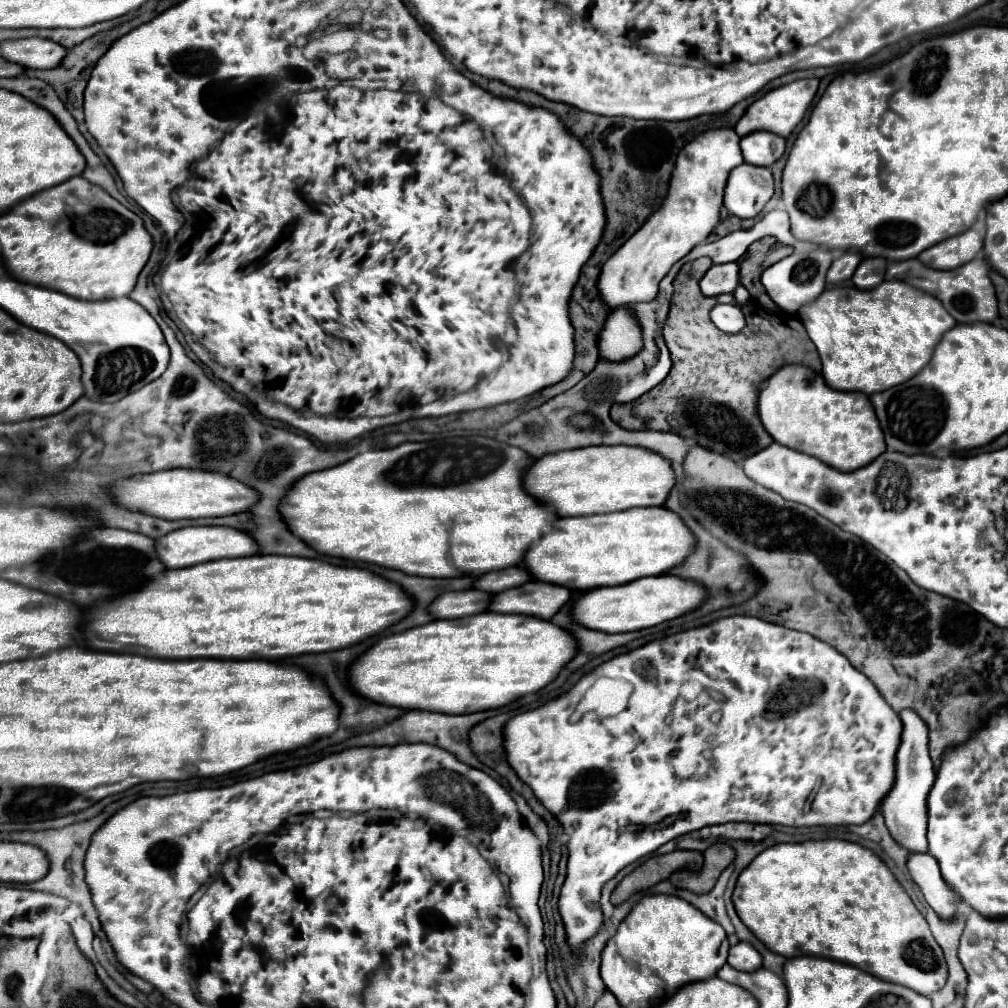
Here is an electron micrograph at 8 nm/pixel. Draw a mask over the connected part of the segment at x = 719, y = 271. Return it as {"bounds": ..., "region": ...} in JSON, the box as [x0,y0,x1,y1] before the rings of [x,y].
{"bounds":[700,262,738,296],"region":[[[726,262],[726,264],[712,264],[710,270],[700,280],[700,288],[706,296],[716,296],[724,292],[734,292],[738,286],[738,264]]]}

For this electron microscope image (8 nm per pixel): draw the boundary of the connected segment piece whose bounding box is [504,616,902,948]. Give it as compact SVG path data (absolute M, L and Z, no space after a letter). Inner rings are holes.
M730 616L730 618L720 618L720 620L716 620L716 622L708 624L708 626L694 628L692 632L682 632L682 634L674 634L674 636L668 636L668 638L662 638L662 640L654 640L654 642L650 642L650 644L646 644L646 646L634 650L634 652L628 652L628 654L616 656L614 660L610 660L610 662L602 664L600 668L596 668L592 674L582 676L582 678L568 692L566 692L564 696L556 698L556 702L552 700L552 702L548 702L548 704L544 704L544 706L540 706L540 708L536 708L536 710L528 710L528 712L524 712L524 714L514 716L514 718L506 724L504 734L506 734L506 738L504 738L504 748L506 748L506 752L508 752L508 762L512 764L512 768L516 770L516 774L518 774L518 776L520 776L520 778L532 788L534 796L536 796L536 798L538 798L538 800L540 800L550 812L554 812L554 816L562 822L564 832L570 836L570 844L568 844L568 854L570 854L570 858L568 858L568 876L566 876L566 882L564 882L564 886L562 886L562 892L560 892L558 908L560 908L560 916L562 916L564 926L566 926L568 942L570 942L574 948L580 948L580 946L584 944L584 940L588 940L590 936L594 936L596 930L598 930L600 924L602 924L602 912L600 912L600 904L598 904L598 900L600 900L600 892L602 892L602 884L608 882L608 880L610 880L618 870L622 870L624 866L628 866L628 864L636 862L638 858L642 858L642 856L654 852L658 846L666 844L668 840L674 840L678 832L680 832L678 836L682 836L682 834L688 834L688 832L692 832L692 830L700 830L700 828L704 828L704 826L714 826L714 824L724 824L724 822L782 824L782 826L840 826L840 824L864 824L864 822L868 822L868 820L876 814L876 810L878 810L878 806L880 806L880 800L884 800L884 796L888 796L888 792L892 790L892 784L894 784L894 780L896 780L896 752L898 752L900 736L902 736L902 720L900 720L898 712L894 712L894 708L892 708L886 700L882 700L882 694L874 688L872 680L870 680L868 676L864 676L864 674L860 674L860 672L848 662L848 658L844 658L844 656L842 656L836 648L832 648L830 644L826 644L826 642L822 642L822 640L818 640L818 638L806 634L806 632L798 632L798 630L790 630L790 628L784 628L784 626L768 624L768 622L764 622L764 620L756 620L756 618L752 618L752 616ZM598 678L622 678L622 680L630 682L630 686L632 686L632 696L630 696L630 700L626 702L624 712L614 714L614 716L600 716L600 714L594 712L594 710L588 710L588 712L584 712L584 714L578 712L578 704L582 702L582 698L586 696L586 692L590 690L590 686L596 684ZM695 682L700 682L706 690L716 690L716 692L722 696L722 700L720 700L720 712L722 712L722 718L720 718L720 722L718 722L718 732L716 732L716 736L714 736L712 742L696 734L703 730L707 723L711 723L711 714L719 710L719 702L713 700L705 693L700 693L693 700ZM830 756L836 756L836 758L834 758L834 764L828 766L828 762L830 762L828 758L830 758ZM812 792L814 792L814 796L812 796L812 808L804 808L804 806L806 806L806 800L808 800L808 796L810 796Z

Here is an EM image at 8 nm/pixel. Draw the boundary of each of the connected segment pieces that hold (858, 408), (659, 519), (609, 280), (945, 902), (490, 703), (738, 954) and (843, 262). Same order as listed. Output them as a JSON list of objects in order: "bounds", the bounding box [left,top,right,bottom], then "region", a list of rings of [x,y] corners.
[{"bounds":[758,364,886,472],"region":[[[786,364],[766,380],[766,384],[760,392],[760,400],[758,400],[758,416],[764,424],[764,428],[768,430],[768,434],[778,444],[794,448],[804,454],[810,454],[814,458],[820,458],[824,464],[828,464],[836,470],[842,470],[842,472],[846,472],[846,470],[852,472],[856,468],[862,468],[886,450],[884,434],[880,432],[880,424],[876,420],[876,414],[874,414],[874,408],[872,408],[868,396],[862,392],[832,390],[826,386],[824,376],[820,372],[816,372],[804,364]]]},{"bounds":[524,506,696,590],"region":[[[666,506],[632,508],[624,512],[574,516],[574,518],[558,520],[552,528],[548,528],[548,532],[544,534],[544,540],[532,546],[532,552],[528,552],[528,560],[524,560],[524,564],[528,564],[528,568],[536,572],[536,580],[550,582],[550,584],[564,584],[566,588],[572,588],[572,590],[576,588],[592,590],[598,586],[628,584],[644,576],[668,574],[672,568],[678,568],[682,562],[686,562],[694,554],[694,550],[696,550],[696,536],[684,524],[680,514],[668,510]]]},{"bounds":[600,128,744,308],"region":[[[718,128],[698,134],[696,140],[680,150],[662,206],[602,268],[600,292],[604,292],[604,300],[608,300],[612,308],[618,308],[620,300],[654,300],[658,284],[672,264],[686,256],[696,244],[704,242],[720,224],[726,178],[732,168],[744,162],[738,142],[740,136],[736,136],[732,128]]]},{"bounds":[908,852,960,920],"region":[[[912,852],[908,856],[908,872],[912,876],[912,880],[920,886],[926,902],[944,918],[950,920],[954,916],[954,912],[958,910],[960,898],[954,896],[954,892],[944,884],[944,878],[940,874],[938,862],[934,856],[930,854],[918,854]]]},{"bounds":[348,612,578,714],"region":[[[482,612],[456,620],[434,620],[424,626],[382,638],[364,652],[348,672],[352,688],[368,700],[404,710],[454,710],[450,714],[472,714],[502,708],[526,694],[540,692],[556,680],[560,670],[578,654],[578,640],[564,628],[526,614]]]},{"bounds":[728,942,762,972],"region":[[[738,942],[730,948],[730,956],[728,956],[728,964],[732,964],[732,968],[742,970],[742,972],[752,972],[762,968],[762,956],[760,952],[748,944],[748,942]]]},{"bounds":[828,252,860,284],"region":[[[844,252],[840,258],[836,258],[828,270],[828,282],[830,284],[838,284],[838,282],[844,282],[852,276],[852,272],[856,270],[860,262],[860,254],[858,252]]]}]

